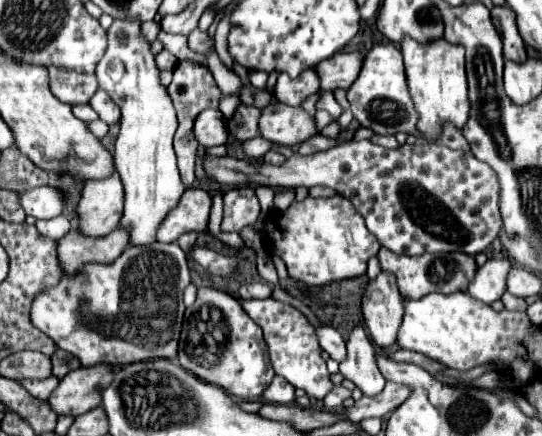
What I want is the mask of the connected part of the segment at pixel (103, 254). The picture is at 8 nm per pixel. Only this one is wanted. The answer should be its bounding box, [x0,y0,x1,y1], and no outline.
[57,227,129,273]

